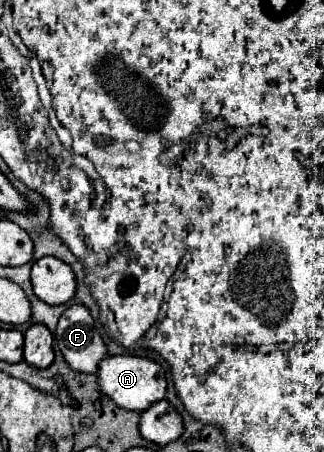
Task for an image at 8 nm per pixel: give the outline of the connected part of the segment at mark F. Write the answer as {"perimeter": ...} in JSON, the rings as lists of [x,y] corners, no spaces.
{"perimeter":[[[70,306],[62,312],[56,326],[56,348],[72,370],[94,374],[98,362],[106,356],[100,330],[84,306]]]}

